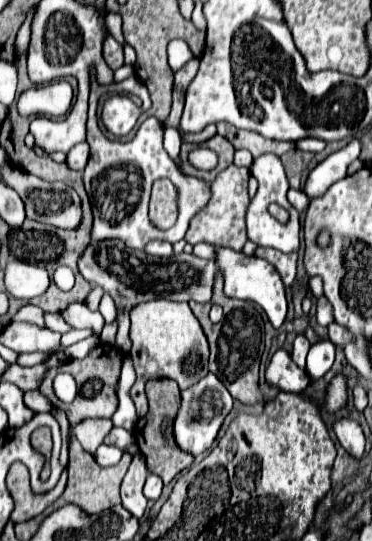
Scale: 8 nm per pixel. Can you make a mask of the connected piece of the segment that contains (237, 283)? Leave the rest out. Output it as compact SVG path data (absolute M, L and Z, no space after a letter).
M226 247L218 249L216 259L218 259L220 269L224 271L224 293L232 299L250 299L250 301L258 303L266 311L270 323L278 329L286 320L288 312L286 291L284 291L284 283L282 283L278 271L272 265L268 265L266 259L250 257L250 255L244 255L244 253L226 249Z

